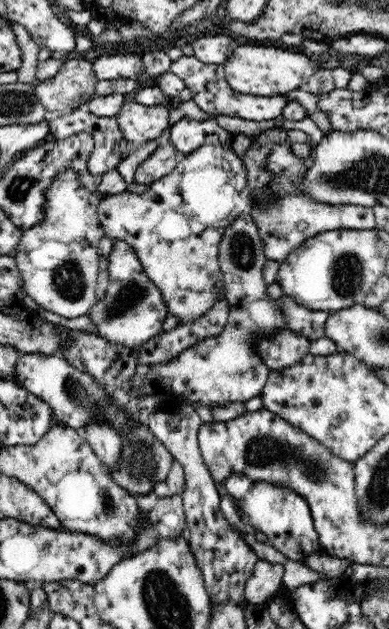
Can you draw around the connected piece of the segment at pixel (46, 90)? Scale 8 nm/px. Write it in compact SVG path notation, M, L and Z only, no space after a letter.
M71 55L64 58L57 75L39 82L35 91L46 111L73 111L95 95L97 82L94 65Z

